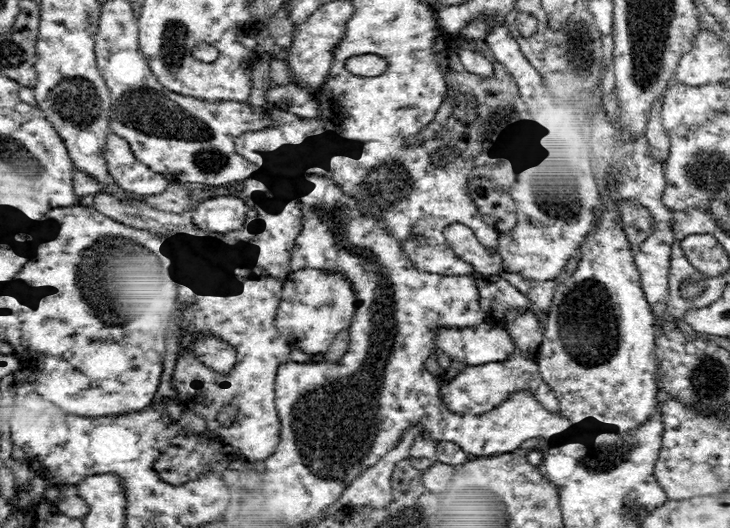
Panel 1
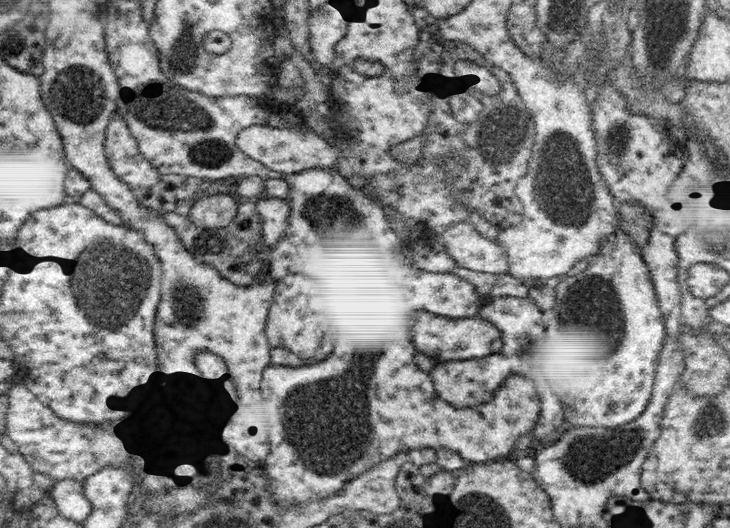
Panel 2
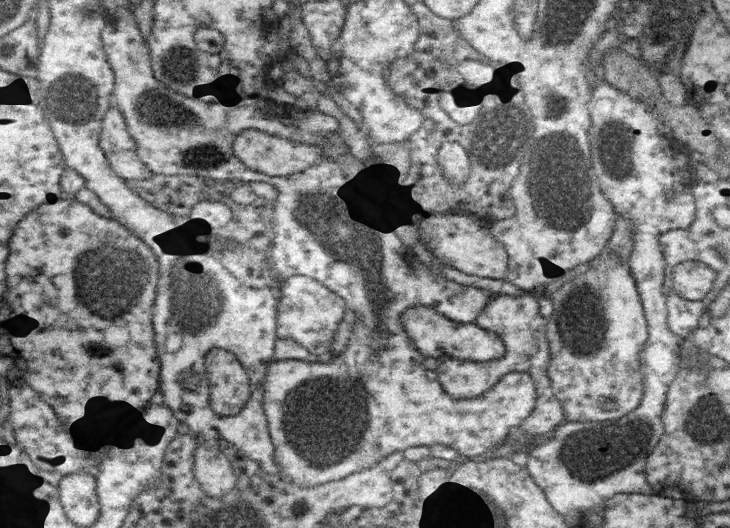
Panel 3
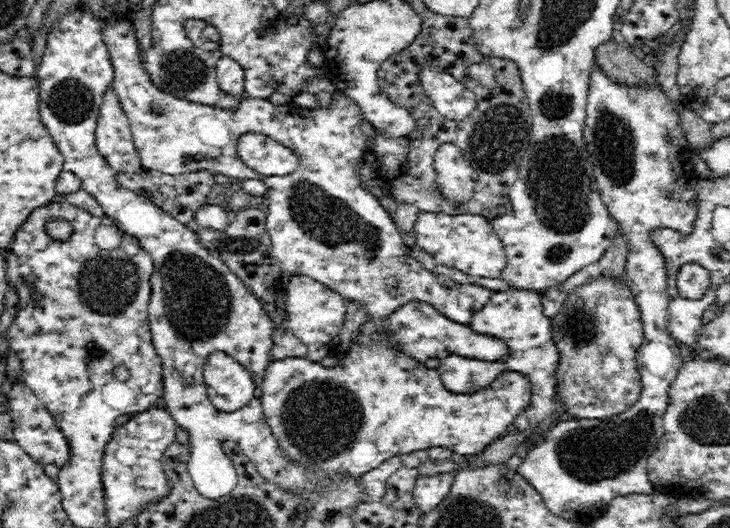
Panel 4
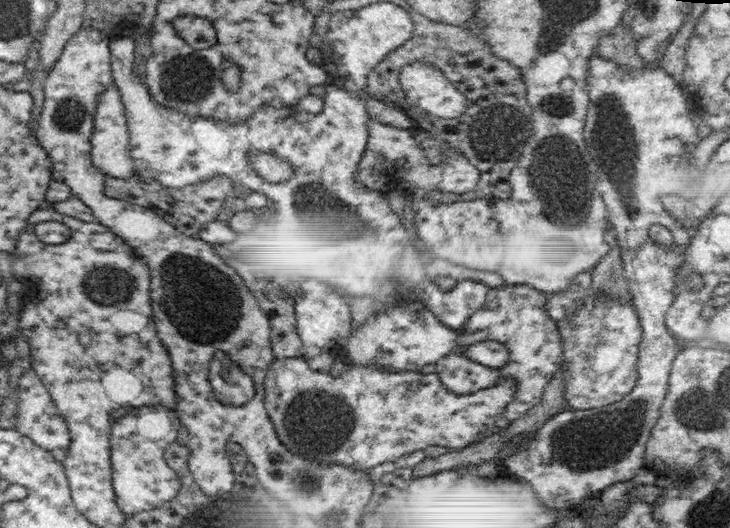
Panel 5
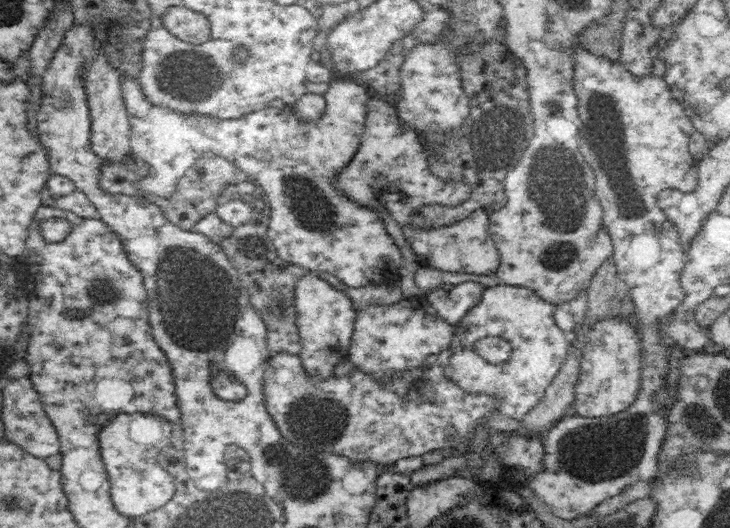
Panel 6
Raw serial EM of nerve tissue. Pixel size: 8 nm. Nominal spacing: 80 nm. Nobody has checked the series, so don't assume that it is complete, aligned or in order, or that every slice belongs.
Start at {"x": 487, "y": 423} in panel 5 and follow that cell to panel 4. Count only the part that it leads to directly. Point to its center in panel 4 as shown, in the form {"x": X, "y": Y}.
{"x": 379, "y": 403}

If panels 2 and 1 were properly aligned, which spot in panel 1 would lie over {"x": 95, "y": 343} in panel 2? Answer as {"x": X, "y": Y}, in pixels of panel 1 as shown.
{"x": 103, "y": 338}

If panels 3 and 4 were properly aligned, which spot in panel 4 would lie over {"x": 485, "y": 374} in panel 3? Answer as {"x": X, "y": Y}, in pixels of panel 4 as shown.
{"x": 485, "y": 374}

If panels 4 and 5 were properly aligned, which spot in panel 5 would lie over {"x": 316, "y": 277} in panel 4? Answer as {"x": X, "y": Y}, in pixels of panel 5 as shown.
{"x": 321, "y": 282}

